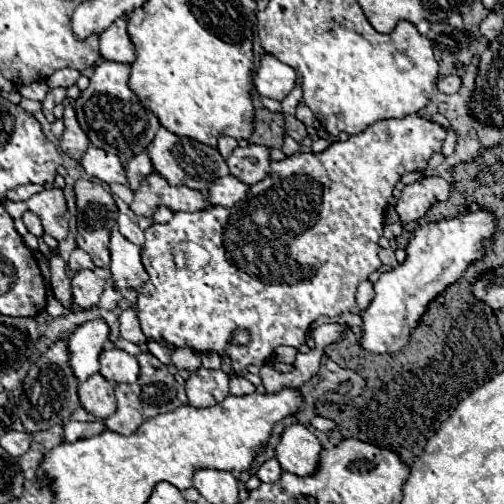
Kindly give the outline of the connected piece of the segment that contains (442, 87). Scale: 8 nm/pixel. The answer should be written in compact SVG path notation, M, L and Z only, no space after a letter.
M444 76L438 80L438 90L444 94L456 94L462 86L462 80L458 76Z

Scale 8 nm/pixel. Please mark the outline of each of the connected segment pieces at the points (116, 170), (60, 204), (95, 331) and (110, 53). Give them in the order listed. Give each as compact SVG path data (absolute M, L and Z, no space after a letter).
M90 146L84 152L80 164L82 164L82 168L86 170L88 176L94 176L94 178L98 178L98 180L102 180L106 184L114 184L114 182L128 184L124 166L122 166L120 158L116 154L112 154L112 152L104 152L104 150L96 148L96 146Z
M58 188L42 190L42 192L34 194L26 202L26 206L42 220L46 234L56 238L58 242L66 238L66 234L68 234L68 208L66 208L66 200L64 200L62 190L58 190Z
M88 320L86 324L78 326L68 340L68 352L70 352L70 366L74 370L74 376L82 382L88 376L96 374L100 364L98 356L108 344L110 326L102 320Z
M118 18L108 30L100 34L100 54L104 60L130 64L134 60L134 46L126 32L126 20Z

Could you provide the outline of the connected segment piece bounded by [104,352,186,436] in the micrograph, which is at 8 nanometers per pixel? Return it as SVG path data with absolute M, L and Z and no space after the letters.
M140 352L136 356L136 360L140 364L138 380L134 384L118 384L116 386L118 410L104 420L108 430L118 432L118 434L126 434L126 436L132 434L146 418L152 418L152 416L158 416L158 414L164 414L164 412L172 412L174 408L186 404L184 386L174 380L174 376L168 372L166 364L162 364L150 352Z

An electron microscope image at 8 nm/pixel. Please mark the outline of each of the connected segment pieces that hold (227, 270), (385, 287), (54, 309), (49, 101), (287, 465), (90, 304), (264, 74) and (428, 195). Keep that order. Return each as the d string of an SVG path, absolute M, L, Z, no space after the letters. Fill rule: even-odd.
M410 114L404 118L388 118L388 120L378 120L372 126L368 126L362 134L350 136L346 142L332 142L328 150L314 154L314 152L300 152L294 156L288 156L282 162L272 162L268 178L260 180L258 184L250 186L248 194L244 200L234 204L232 208L206 208L200 212L176 212L174 218L166 224L152 224L146 230L146 242L142 246L142 264L148 272L148 282L140 288L138 302L136 302L136 314L142 326L142 332L146 338L164 338L166 342L172 342L176 348L188 346L196 352L224 352L224 344L228 342L230 334L234 328L246 328L252 334L252 342L248 346L228 346L226 352L230 354L230 360L234 364L236 374L246 374L246 366L264 366L268 358L272 358L274 350L278 346L294 346L298 348L308 332L308 326L318 320L320 316L338 316L342 312L354 312L358 314L360 310L356 308L356 298L354 292L360 282L368 280L368 276L380 268L380 258L378 258L378 238L382 236L384 228L384 210L388 206L388 198L392 196L394 184L400 180L402 174L406 172L422 172L428 166L428 160L434 152L442 150L442 142L446 138L446 128L440 126L438 122L430 120L428 116L422 114ZM316 186L320 186L320 210L316 210Z
M476 202L468 204L464 214L458 214L456 218L418 226L408 240L406 260L380 276L374 284L374 300L364 312L360 312L364 320L362 346L378 354L392 354L404 348L410 334L420 324L424 310L428 310L428 302L452 286L452 282L456 282L472 262L482 260L490 252L488 238L496 234L496 230L496 216Z
M48 290L48 294L46 294L46 298L48 298L48 304L46 304L46 314L50 316L50 318L58 318L58 316L62 316L62 314L66 314L68 310L54 298L54 294Z
M52 88L48 91L46 98L42 102L42 109L48 122L53 123L55 121L52 110L57 104L60 104L64 98L66 98L66 90L64 90L64 88Z
M292 424L282 432L282 438L276 446L276 460L284 472L296 476L310 476L318 466L320 456L318 438L302 424Z
M80 270L72 278L72 292L74 292L74 304L82 310L90 310L98 304L100 294L104 290L104 280L98 278L92 270Z
M264 54L260 66L254 72L252 82L260 96L284 100L296 86L296 72L288 64L276 60L274 56Z
M422 176L414 184L404 186L396 204L396 212L400 214L402 224L418 220L428 212L428 208L434 202L446 200L448 194L450 194L450 184L444 178Z

